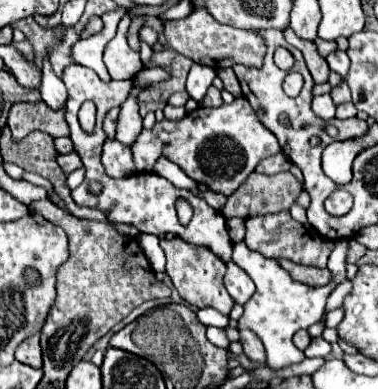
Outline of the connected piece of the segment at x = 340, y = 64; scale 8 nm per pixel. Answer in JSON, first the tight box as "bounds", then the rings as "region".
{"bounds":[327,50,349,78],"region":[[[341,50],[331,52],[331,54],[327,56],[327,64],[329,64],[329,68],[331,68],[333,72],[341,74],[343,78],[345,78],[345,74],[349,72],[349,56],[347,56],[347,52],[341,52]]]}

